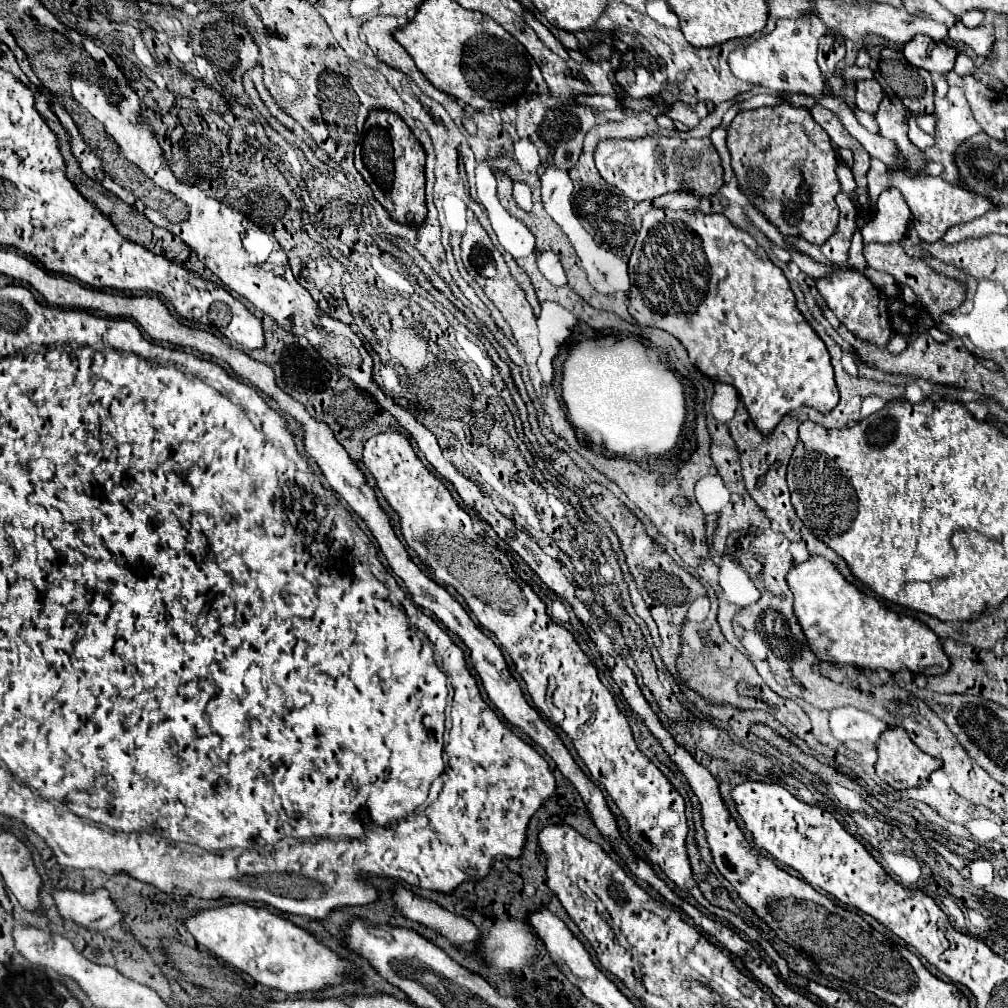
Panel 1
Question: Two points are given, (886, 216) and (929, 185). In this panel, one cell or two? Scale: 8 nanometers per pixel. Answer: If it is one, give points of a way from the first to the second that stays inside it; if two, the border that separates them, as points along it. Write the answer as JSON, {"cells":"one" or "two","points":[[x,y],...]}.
{"cells":"two","points":[[872,216],[877,213],[877,200],[881,192],[888,187],[897,187],[903,193],[912,214],[911,230]]}

